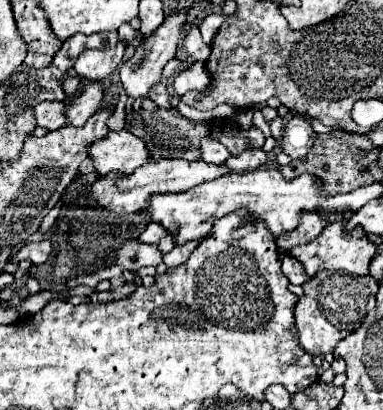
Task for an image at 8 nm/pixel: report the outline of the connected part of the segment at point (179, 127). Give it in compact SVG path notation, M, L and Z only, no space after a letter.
M158 109L156 113L132 113L132 121L130 125L124 125L128 131L132 131L134 135L142 137L146 141L146 145L152 151L152 159L188 159L188 161L196 161L200 157L200 139L202 137L212 137L218 139L220 143L224 143L228 147L228 151L238 157L244 149L246 149L246 139L250 139L250 143L254 147L262 147L264 145L264 133L258 127L250 127L248 131L238 131L238 135L230 133L230 125L226 125L226 121L218 121L212 127L208 127L206 123L192 123L188 119L184 119L176 109L174 111L166 111L166 109Z

